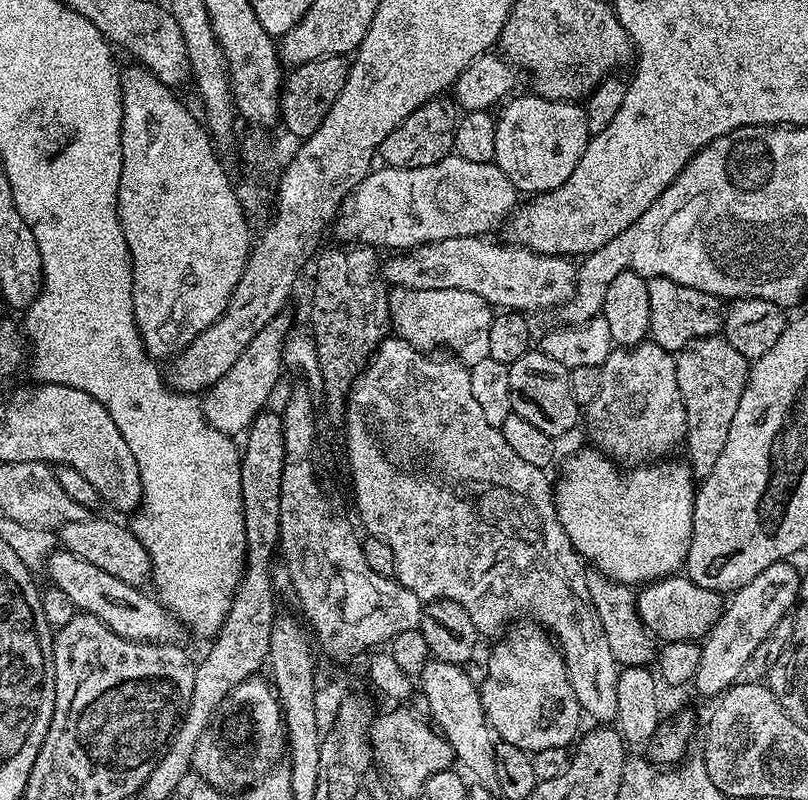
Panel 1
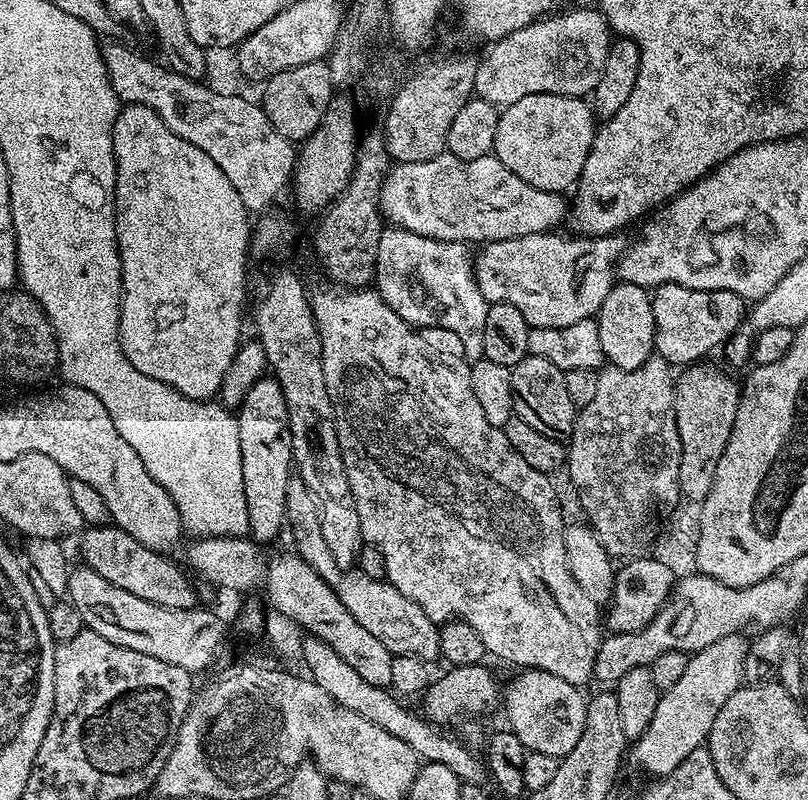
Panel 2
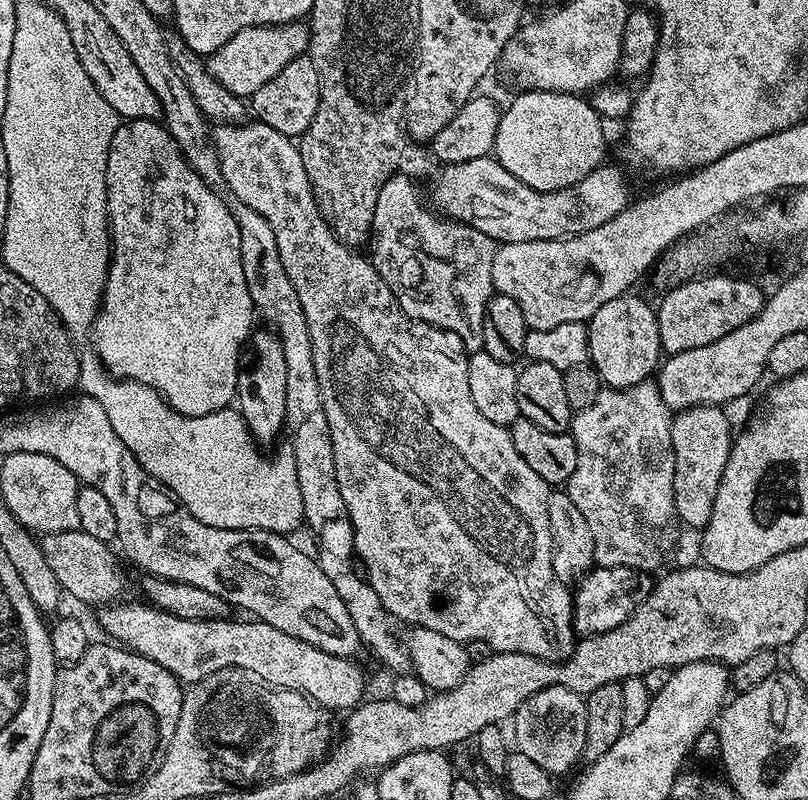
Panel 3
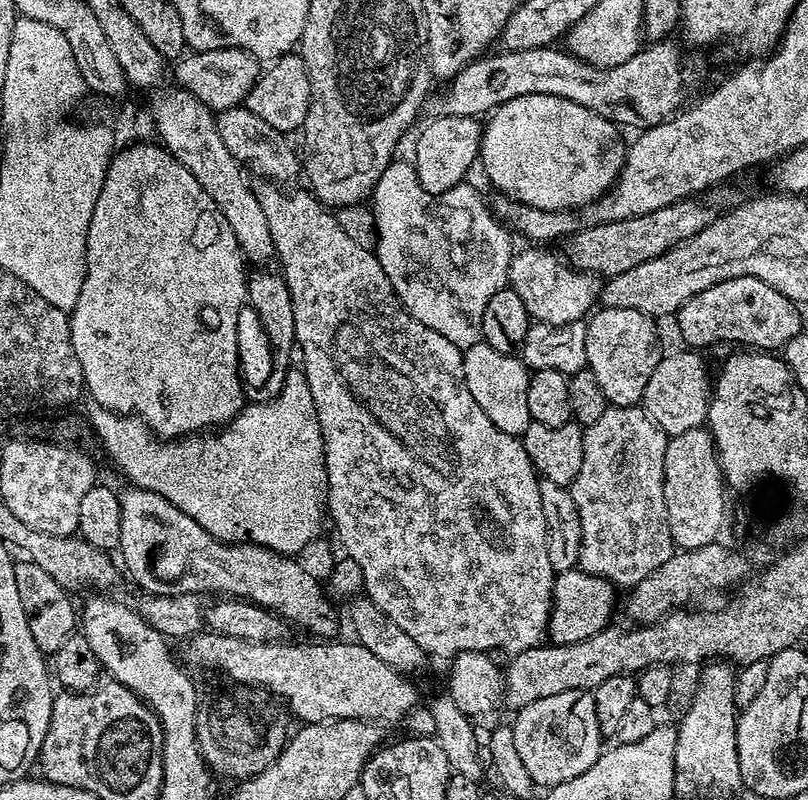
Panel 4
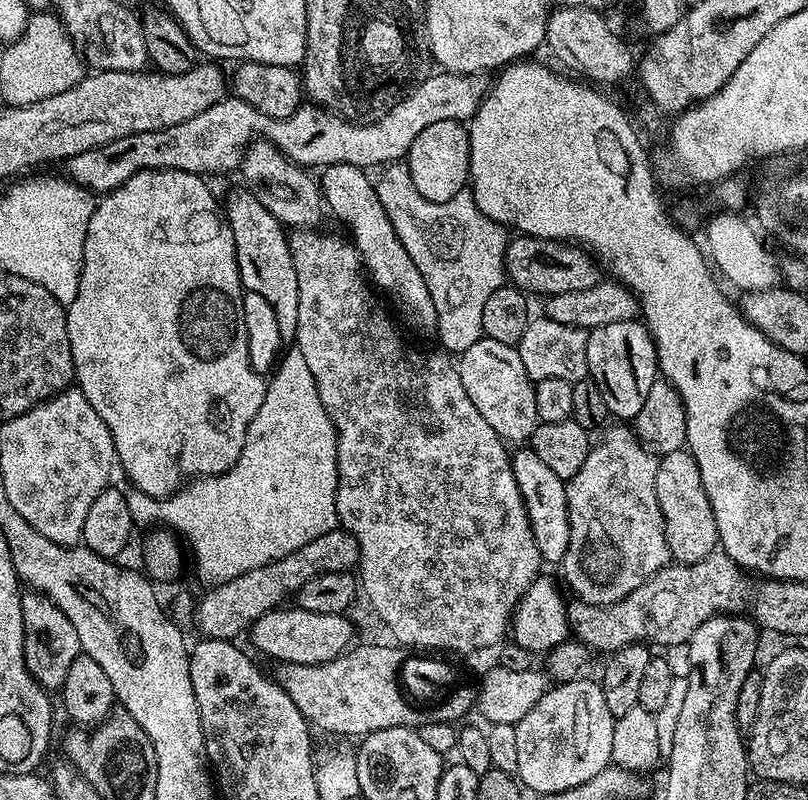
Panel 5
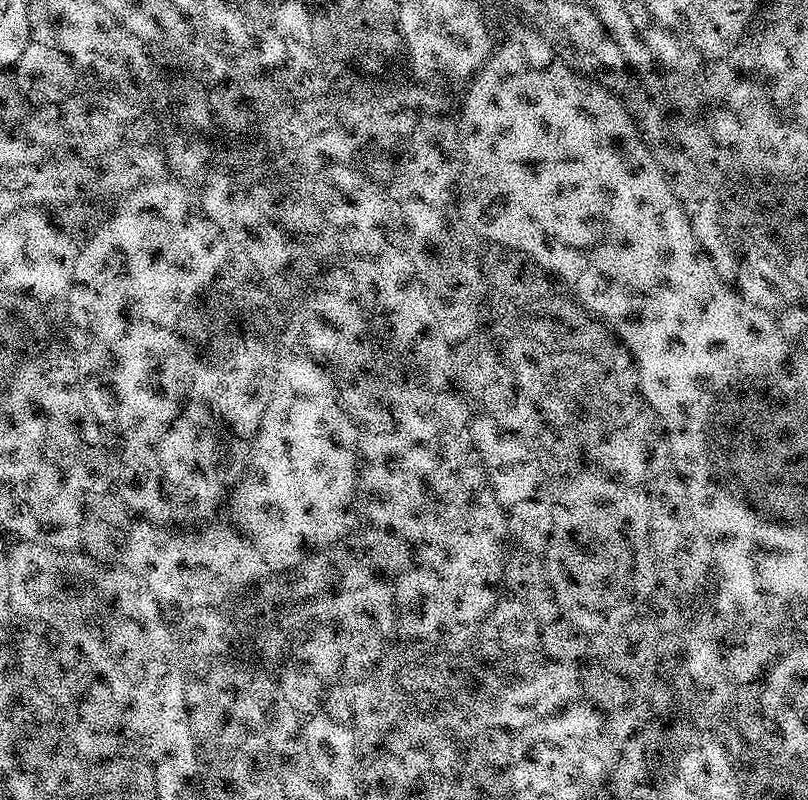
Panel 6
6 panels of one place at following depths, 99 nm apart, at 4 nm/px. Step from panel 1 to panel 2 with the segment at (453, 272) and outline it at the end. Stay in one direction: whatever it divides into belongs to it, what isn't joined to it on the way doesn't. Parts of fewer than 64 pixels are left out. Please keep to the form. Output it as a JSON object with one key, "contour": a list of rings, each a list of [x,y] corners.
{"contour":[[[555,231],[542,234],[526,234],[526,238],[499,240],[483,245],[484,252],[474,260],[474,275],[478,290],[491,303],[509,303],[522,312],[530,328],[549,328],[550,326],[570,326],[574,322],[590,320],[599,312],[606,294],[610,294],[614,283],[616,263],[626,247],[623,235],[610,236],[556,236]]]}

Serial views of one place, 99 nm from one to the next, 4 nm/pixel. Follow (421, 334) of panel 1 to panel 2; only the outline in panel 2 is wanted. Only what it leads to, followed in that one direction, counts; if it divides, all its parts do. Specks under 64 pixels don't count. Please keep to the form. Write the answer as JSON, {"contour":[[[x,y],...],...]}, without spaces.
{"contour":[[[388,226],[380,233],[376,255],[375,291],[413,328],[445,328],[462,338],[464,354],[475,362],[483,357],[490,301],[478,290],[469,245],[458,240],[435,240],[405,228]]]}

